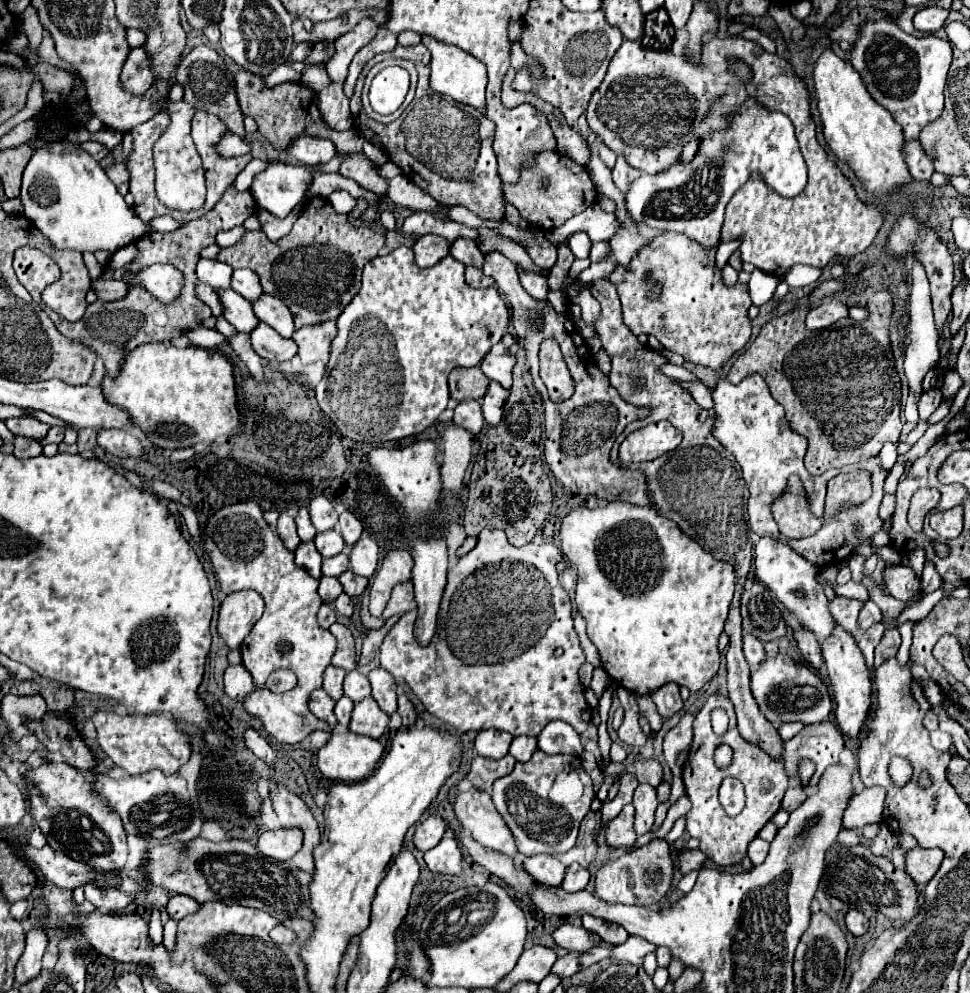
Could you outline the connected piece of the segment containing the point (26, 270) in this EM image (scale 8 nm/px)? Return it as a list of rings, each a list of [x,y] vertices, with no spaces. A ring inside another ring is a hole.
[[[20,247],[14,253],[14,271],[32,299],[43,305],[41,294],[50,283],[60,279],[58,265],[34,247]]]

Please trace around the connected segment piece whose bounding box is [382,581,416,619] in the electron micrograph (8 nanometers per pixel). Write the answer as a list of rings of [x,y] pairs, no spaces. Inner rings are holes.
[[[406,581],[406,583],[398,583],[392,591],[392,597],[382,613],[384,619],[390,619],[392,615],[402,615],[406,611],[412,611],[416,607],[416,601],[414,601],[414,591],[412,591],[412,583]]]

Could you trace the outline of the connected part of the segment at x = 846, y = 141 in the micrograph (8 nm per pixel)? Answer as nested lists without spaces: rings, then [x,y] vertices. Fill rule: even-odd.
[[[824,49],[812,75],[824,139],[832,153],[850,165],[850,169],[862,181],[866,193],[870,197],[884,197],[896,185],[910,181],[912,177],[902,159],[902,129],[892,119],[890,111],[872,99],[856,69],[834,55],[832,49]]]

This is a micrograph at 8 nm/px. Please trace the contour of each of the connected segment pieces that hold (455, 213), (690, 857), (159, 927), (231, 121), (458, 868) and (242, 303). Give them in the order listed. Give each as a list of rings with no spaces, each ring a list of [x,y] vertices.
[[[452,205],[446,209],[444,213],[450,221],[456,221],[456,223],[464,223],[468,227],[488,227],[490,225],[490,219],[482,219],[478,215],[474,215],[472,211],[468,211],[466,207],[460,207],[460,205]]]
[[[700,849],[684,851],[680,855],[680,873],[686,875],[690,871],[700,871],[704,867],[704,861],[706,861],[706,855]]]
[[[156,907],[152,909],[152,919],[149,922],[149,937],[154,944],[162,943],[163,925],[160,919],[160,911]]]
[[[208,45],[194,47],[190,51],[190,55],[180,61],[176,81],[184,85],[184,101],[192,103],[196,107],[196,111],[216,113],[224,121],[224,125],[228,125],[228,129],[232,133],[236,133],[240,137],[246,137],[244,123],[242,123],[242,111],[238,107],[236,91],[234,91],[232,73],[228,71],[226,63],[222,61],[222,57],[212,47],[208,47]]]
[[[444,835],[442,841],[424,853],[424,861],[430,871],[440,875],[462,873],[462,851],[452,835]]]
[[[216,289],[216,293],[220,295],[220,303],[222,303],[222,315],[224,319],[242,333],[250,333],[256,325],[258,319],[252,313],[252,303],[246,301],[244,297],[240,297],[236,291],[232,289]]]

